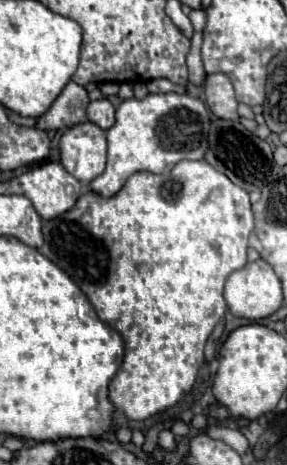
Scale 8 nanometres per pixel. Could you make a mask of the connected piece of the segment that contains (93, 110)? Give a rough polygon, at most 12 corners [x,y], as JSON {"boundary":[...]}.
{"boundary":[[108,99],[88,105],[88,121],[104,131],[116,121],[116,109]]}

